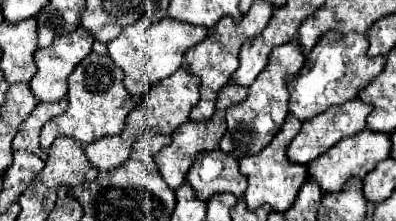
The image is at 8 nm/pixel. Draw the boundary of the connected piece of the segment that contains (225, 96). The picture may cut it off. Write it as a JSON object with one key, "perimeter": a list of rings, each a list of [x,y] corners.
{"perimeter":[[[226,85],[220,93],[218,93],[218,99],[216,99],[216,113],[204,121],[204,123],[184,123],[180,125],[174,133],[172,133],[172,141],[170,145],[162,147],[160,153],[156,153],[156,165],[158,165],[158,171],[162,175],[162,179],[170,185],[170,189],[178,189],[184,179],[186,179],[186,173],[188,169],[192,167],[194,159],[198,153],[202,151],[214,151],[218,149],[218,141],[224,133],[224,119],[226,119],[226,109],[232,107],[232,105],[238,105],[244,97],[248,95],[248,89],[246,87],[238,87],[238,85]]]}

